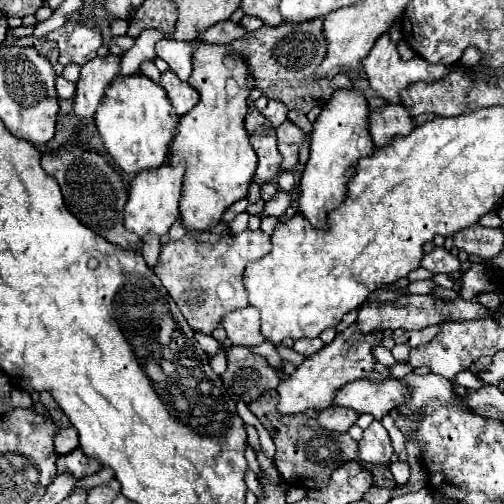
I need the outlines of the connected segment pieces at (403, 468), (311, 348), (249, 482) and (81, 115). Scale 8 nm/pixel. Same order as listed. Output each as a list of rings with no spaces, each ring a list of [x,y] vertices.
[[[391,462],[389,468],[396,484],[404,485],[404,483],[408,483],[408,479],[410,479],[410,468],[407,462]]]
[[[316,337],[316,339],[298,339],[296,343],[294,343],[294,351],[296,353],[302,353],[304,357],[310,357],[312,353],[316,353],[316,351],[320,351],[324,347],[324,343],[322,343],[322,339],[320,337]]]
[[[250,469],[245,473],[245,482],[248,490],[254,491],[257,498],[261,499],[263,497],[262,488],[258,484],[257,475]]]
[[[120,55],[96,57],[82,67],[74,95],[74,111],[78,119],[92,121],[96,107],[104,97],[106,85],[110,85],[118,77],[118,71],[120,71]]]

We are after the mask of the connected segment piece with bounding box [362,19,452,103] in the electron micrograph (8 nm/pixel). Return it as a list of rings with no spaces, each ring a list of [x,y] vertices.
[[[400,19],[392,25],[392,29],[388,29],[382,37],[378,37],[376,45],[370,49],[370,53],[364,57],[364,71],[368,75],[368,81],[370,81],[370,87],[382,97],[386,99],[386,103],[400,103],[400,93],[410,85],[410,83],[416,83],[416,81],[438,81],[438,79],[444,79],[452,67],[444,67],[444,65],[432,65],[425,59],[410,59],[410,61],[402,61],[400,55],[398,55],[398,37],[402,31],[402,25],[400,25]]]

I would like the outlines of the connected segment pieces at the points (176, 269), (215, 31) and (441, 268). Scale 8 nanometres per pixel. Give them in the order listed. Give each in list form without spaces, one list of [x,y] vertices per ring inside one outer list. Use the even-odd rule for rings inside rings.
[[[250,231],[232,235],[232,233],[200,233],[184,235],[182,239],[170,239],[162,245],[160,265],[154,273],[160,277],[162,285],[180,307],[188,325],[196,331],[210,335],[222,317],[230,311],[248,307],[248,293],[244,289],[244,271],[246,265],[254,259],[264,257],[270,251],[270,235],[262,231]]]
[[[220,21],[218,25],[212,25],[212,29],[206,29],[200,37],[208,43],[232,43],[236,39],[242,39],[248,31],[240,23],[232,21]]]
[[[434,247],[432,253],[424,255],[422,259],[422,267],[426,267],[432,273],[454,273],[460,269],[460,261],[454,253],[450,253],[444,247]]]

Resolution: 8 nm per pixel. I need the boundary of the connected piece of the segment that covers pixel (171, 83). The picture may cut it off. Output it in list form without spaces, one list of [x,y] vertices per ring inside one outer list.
[[[166,71],[160,75],[160,85],[164,87],[178,115],[188,113],[198,103],[198,93],[188,83],[182,83],[172,71]]]

